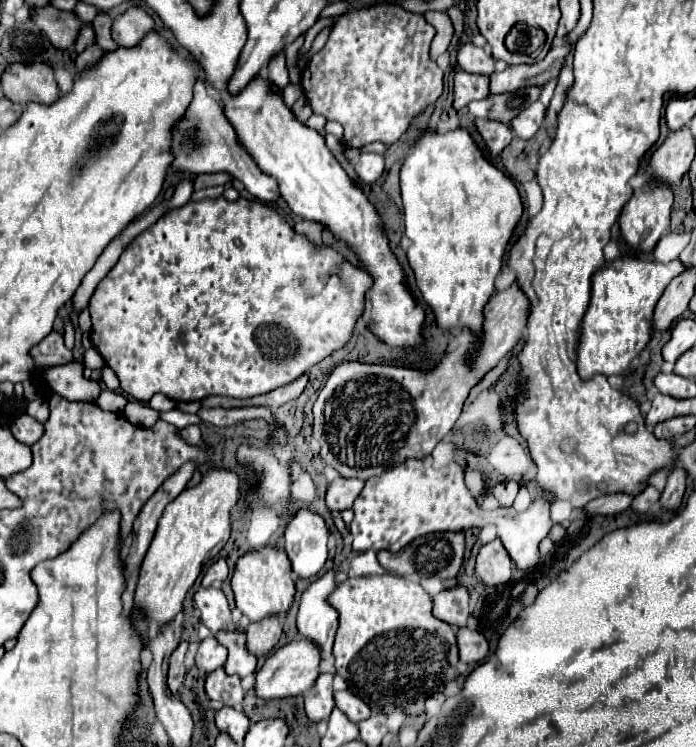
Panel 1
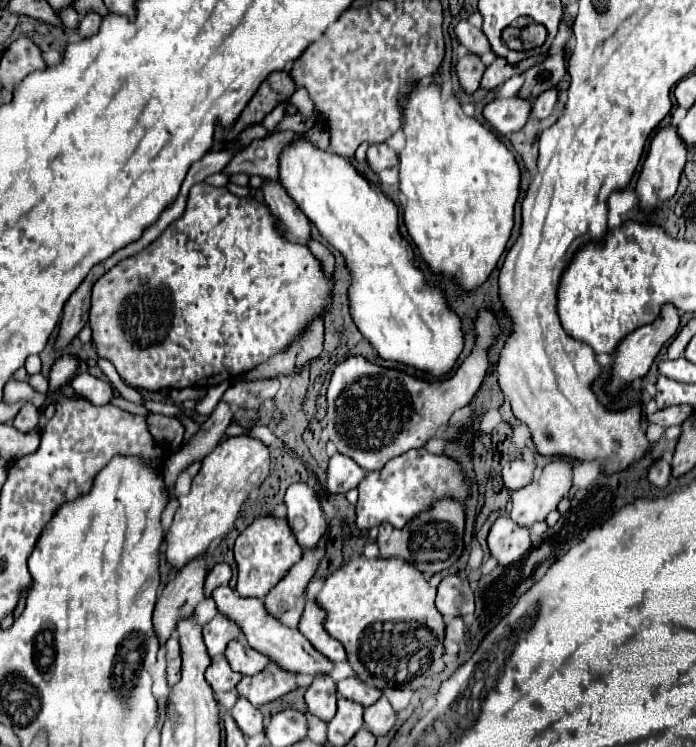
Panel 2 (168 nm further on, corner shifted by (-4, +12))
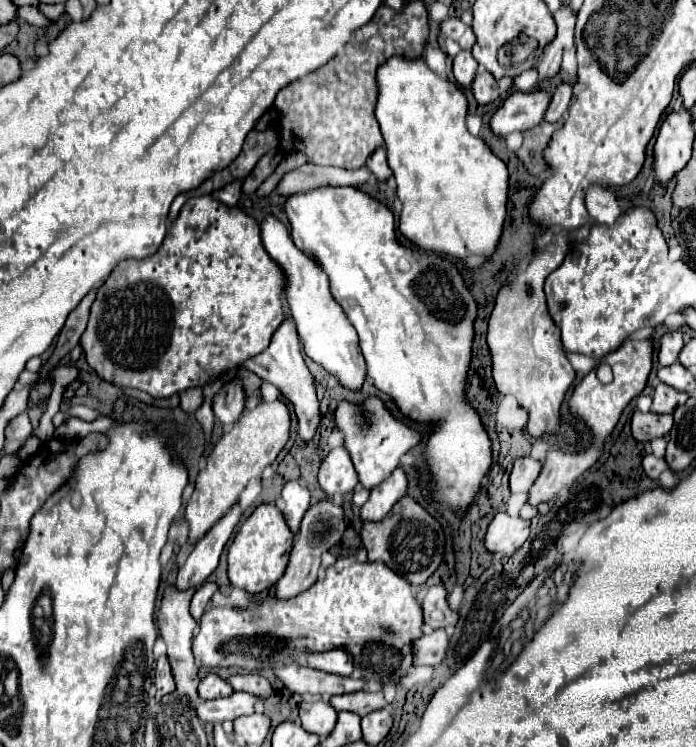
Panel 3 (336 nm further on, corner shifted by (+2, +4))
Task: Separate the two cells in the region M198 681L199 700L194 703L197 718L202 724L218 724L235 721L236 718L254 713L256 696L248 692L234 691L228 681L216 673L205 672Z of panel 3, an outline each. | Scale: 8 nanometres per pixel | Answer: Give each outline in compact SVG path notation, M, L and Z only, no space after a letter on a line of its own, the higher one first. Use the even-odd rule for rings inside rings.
M211 671L205 672L207 676L201 676L198 681L197 693L200 701L213 700L226 696L231 696L234 689L229 685L228 681L223 680L216 673Z
M234 691L231 696L194 703L197 718L202 724L218 724L235 721L236 718L254 713L258 698L248 692Z

